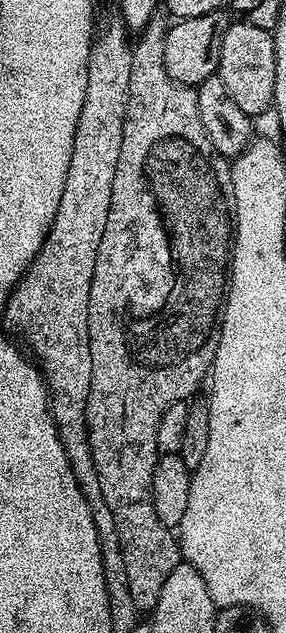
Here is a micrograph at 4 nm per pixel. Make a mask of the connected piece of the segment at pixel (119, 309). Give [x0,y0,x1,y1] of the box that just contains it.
[87,17,237,613]

